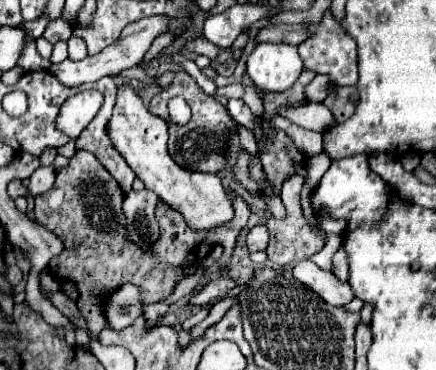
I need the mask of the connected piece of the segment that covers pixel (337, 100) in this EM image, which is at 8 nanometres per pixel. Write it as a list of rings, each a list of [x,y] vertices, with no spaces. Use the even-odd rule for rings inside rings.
[[[338,87],[324,99],[324,105],[334,113],[336,121],[346,121],[356,109],[356,101],[358,101],[356,87]]]

